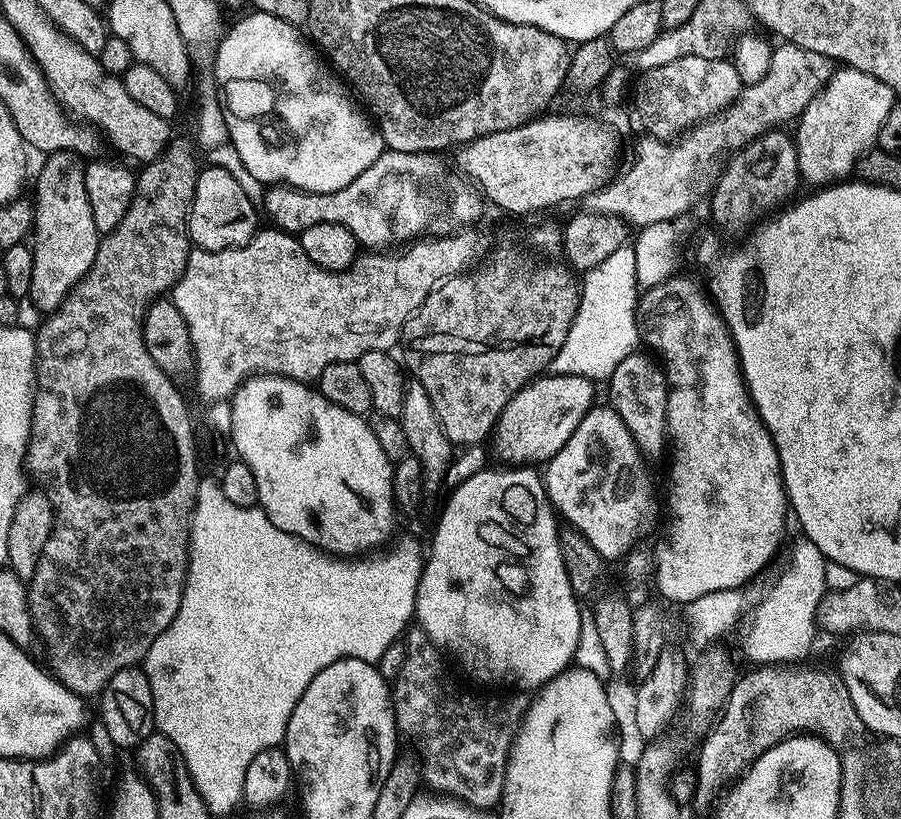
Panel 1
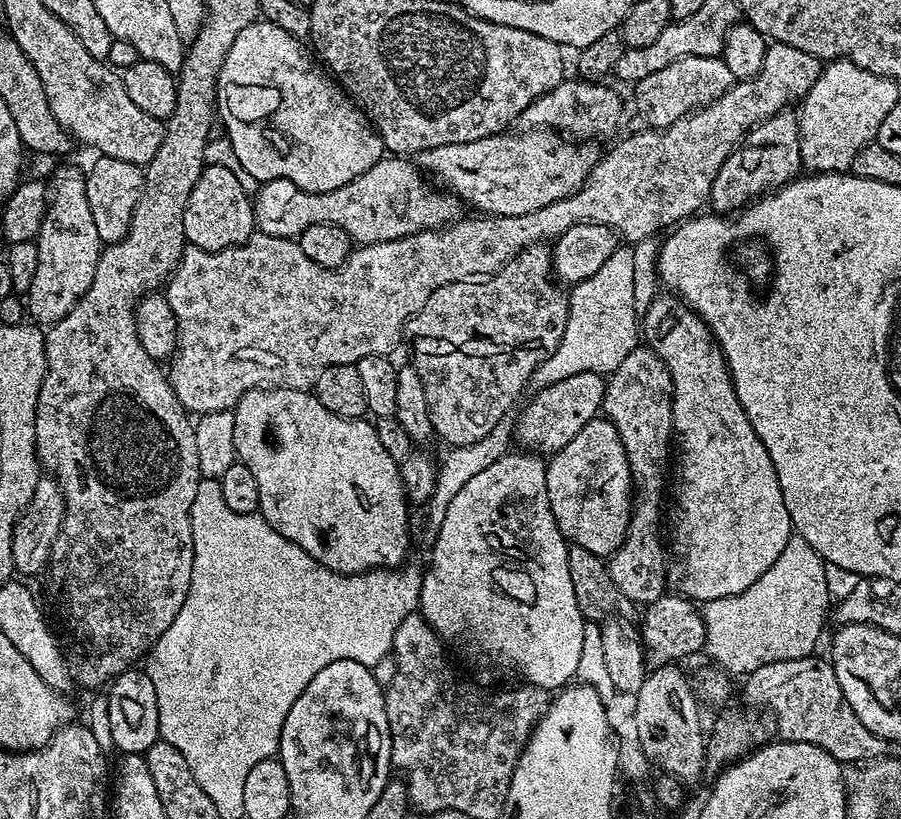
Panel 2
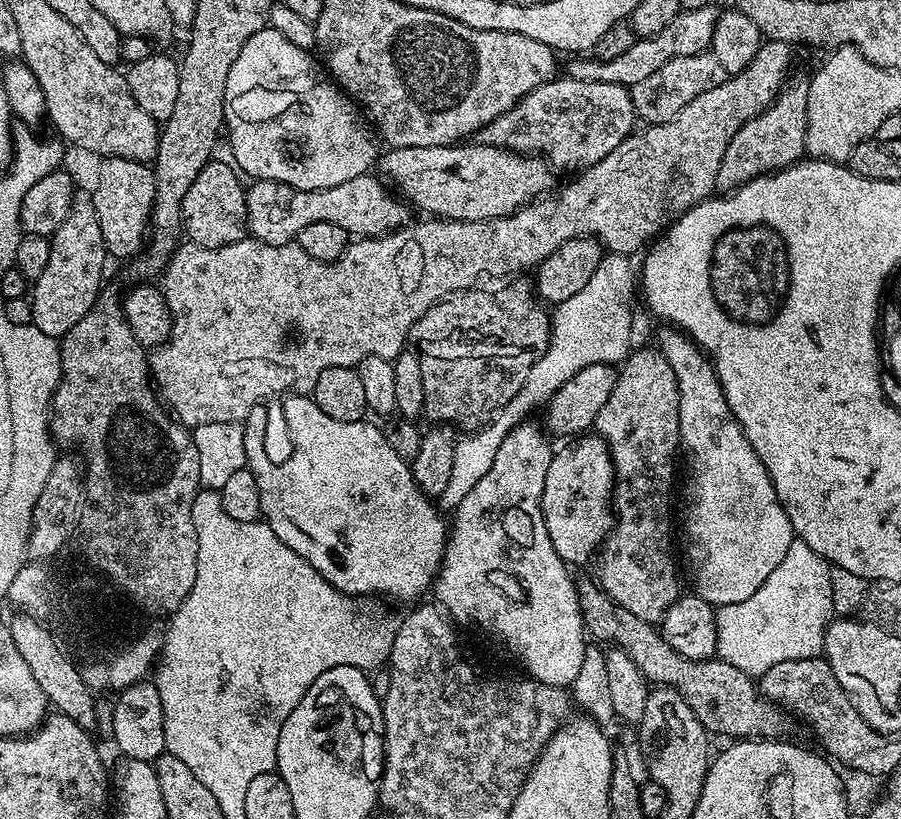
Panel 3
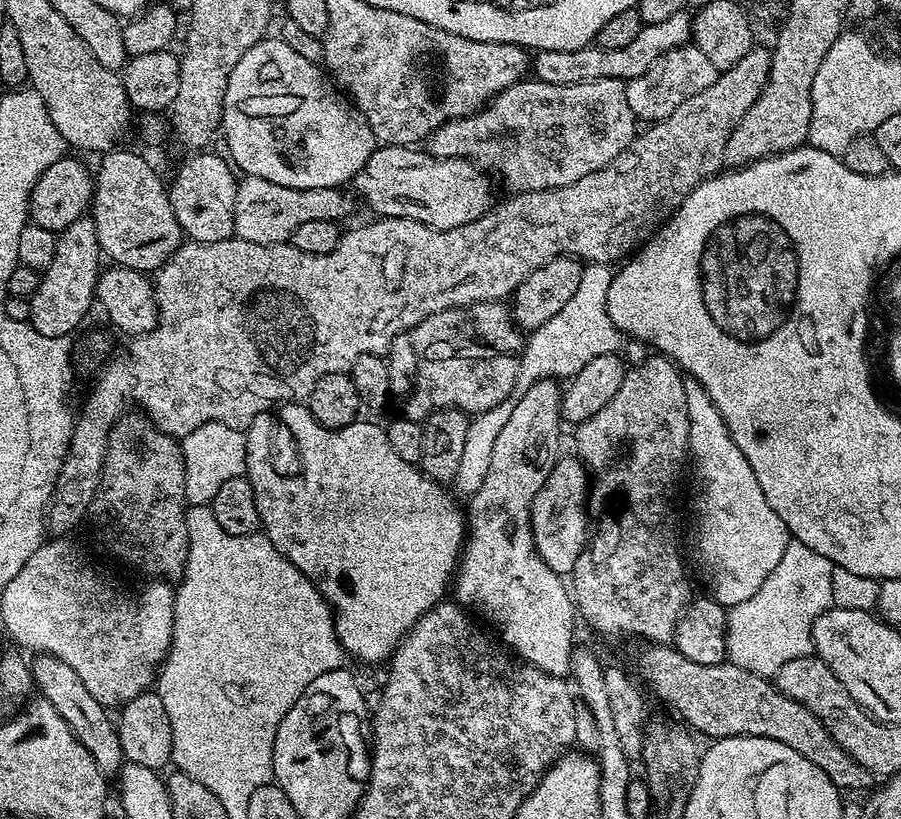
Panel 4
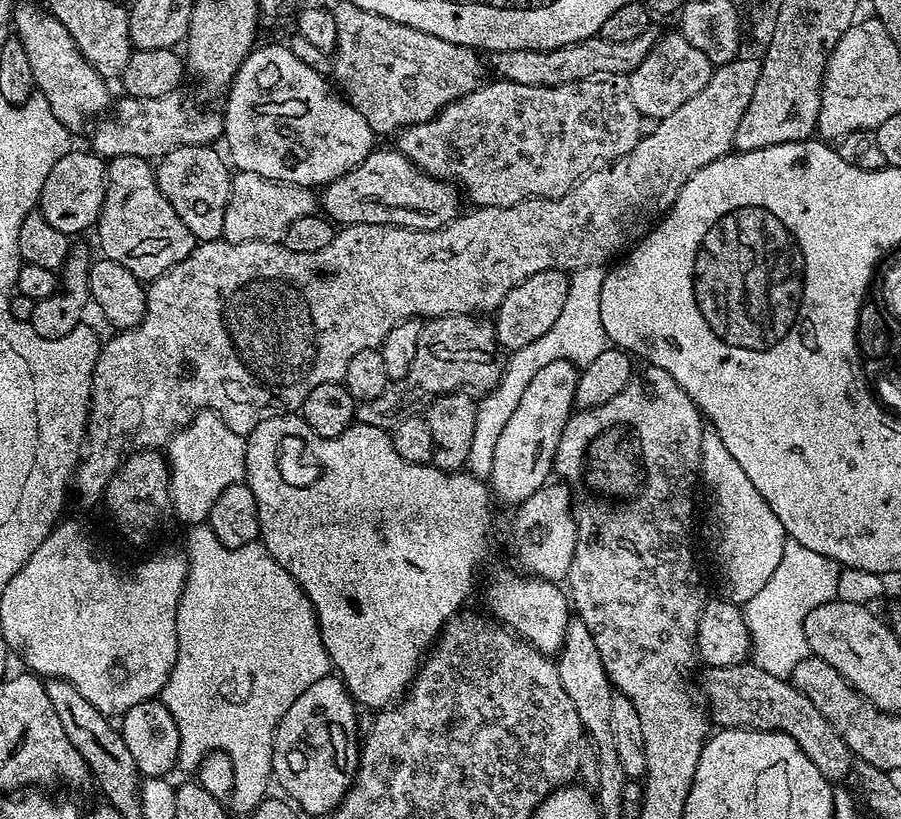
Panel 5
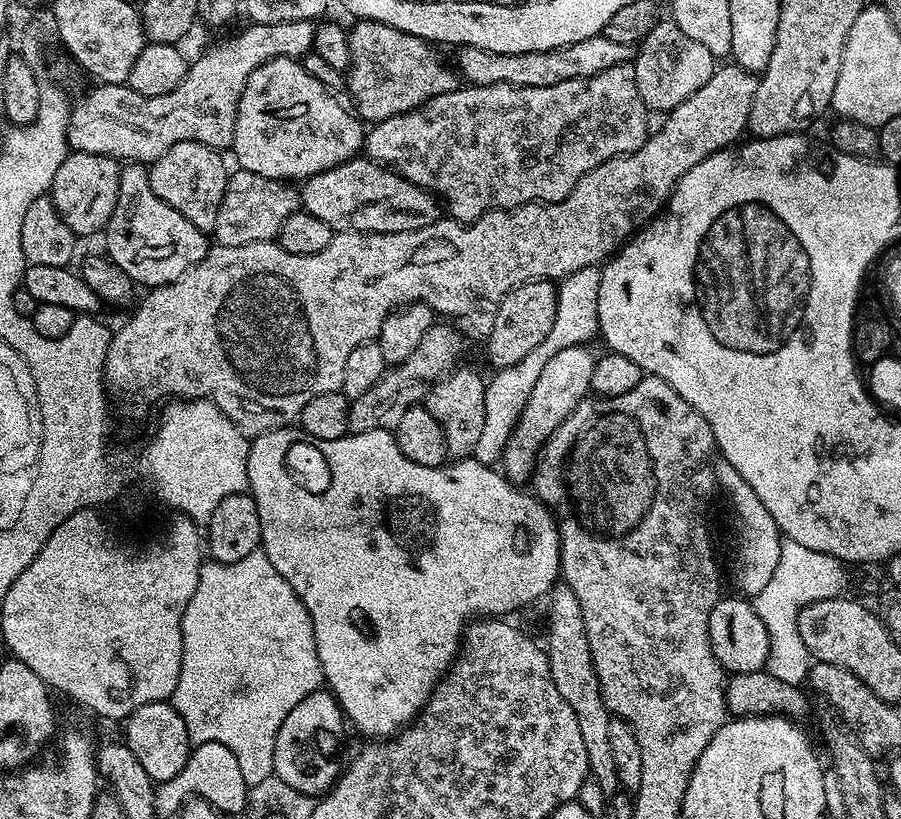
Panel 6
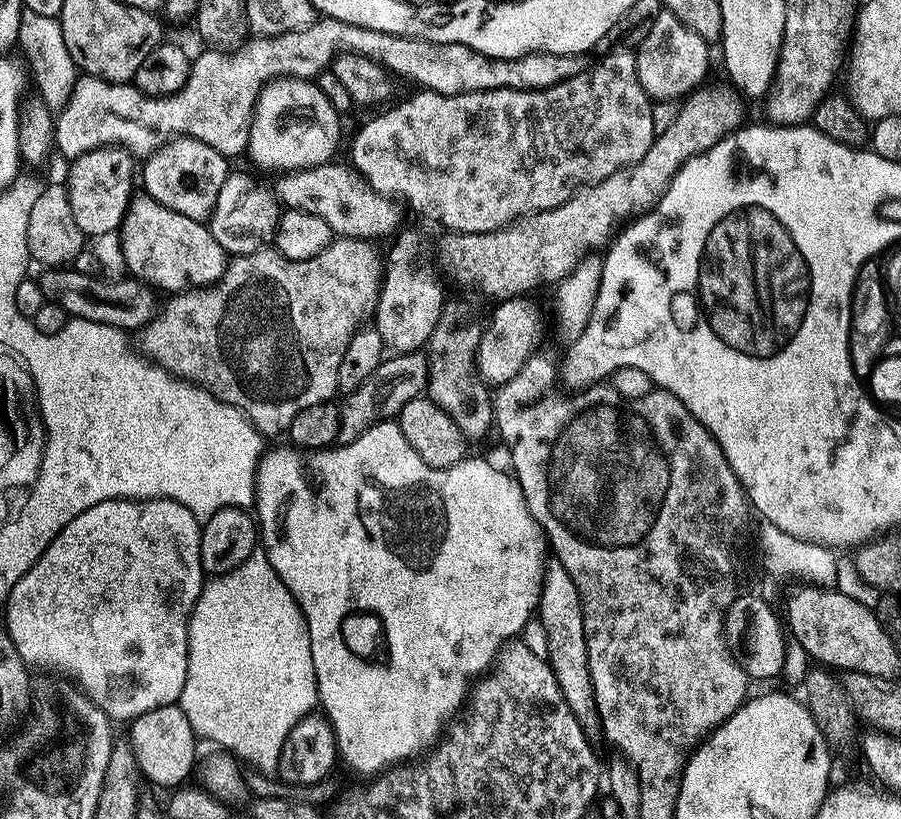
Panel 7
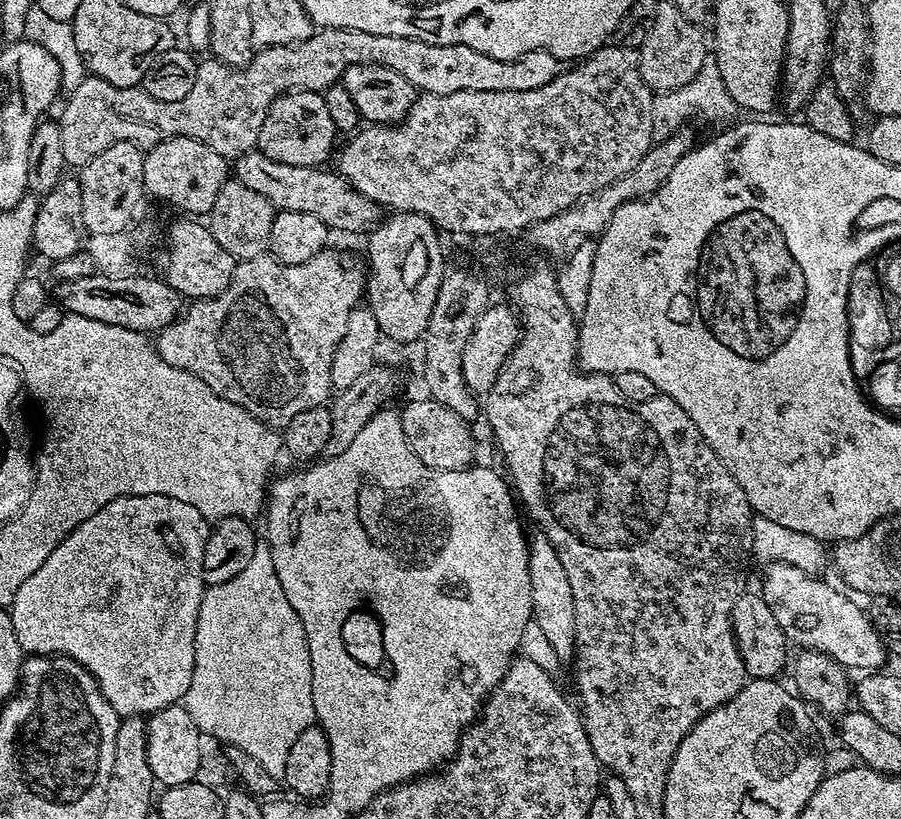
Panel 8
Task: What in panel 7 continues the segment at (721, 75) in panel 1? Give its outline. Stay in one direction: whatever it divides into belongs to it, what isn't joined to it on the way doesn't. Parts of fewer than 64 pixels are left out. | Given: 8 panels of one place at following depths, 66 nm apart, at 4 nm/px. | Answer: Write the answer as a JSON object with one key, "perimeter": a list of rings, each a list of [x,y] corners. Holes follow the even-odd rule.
{"perimeter":[[[661,10],[650,34],[646,34],[644,41],[635,49],[638,82],[642,82],[642,90],[646,90],[649,98],[656,102],[673,102],[687,97],[705,83],[708,50],[710,44],[699,34],[688,29],[674,14]]]}

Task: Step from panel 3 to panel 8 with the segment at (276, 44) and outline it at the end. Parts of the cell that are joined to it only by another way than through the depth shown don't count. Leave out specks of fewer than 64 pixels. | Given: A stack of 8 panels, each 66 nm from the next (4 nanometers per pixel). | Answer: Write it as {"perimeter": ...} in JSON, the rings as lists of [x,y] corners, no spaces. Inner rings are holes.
{"perimeter":[[[288,90],[273,100],[268,107],[266,118],[262,122],[259,151],[265,152],[274,162],[286,162],[290,166],[310,166],[315,168],[325,163],[324,159],[332,152],[332,143],[338,139],[334,122],[330,118],[330,110],[326,110],[326,102],[319,92],[305,92],[303,90]]]}

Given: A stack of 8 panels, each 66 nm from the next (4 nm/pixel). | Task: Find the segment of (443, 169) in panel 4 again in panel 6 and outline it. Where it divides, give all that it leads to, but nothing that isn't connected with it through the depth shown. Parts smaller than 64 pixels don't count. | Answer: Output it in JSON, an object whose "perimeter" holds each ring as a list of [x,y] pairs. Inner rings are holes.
{"perimeter":[[[353,158],[322,174],[309,176],[299,193],[303,211],[322,218],[333,233],[409,232],[429,228],[442,216],[441,201],[432,193],[367,158]]]}

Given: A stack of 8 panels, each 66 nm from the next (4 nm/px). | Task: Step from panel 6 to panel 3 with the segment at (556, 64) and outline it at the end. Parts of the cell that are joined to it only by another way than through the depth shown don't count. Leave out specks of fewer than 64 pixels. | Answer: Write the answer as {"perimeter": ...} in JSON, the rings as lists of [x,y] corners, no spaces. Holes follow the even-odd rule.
{"perimeter":[[[709,2],[701,8],[685,8],[666,26],[659,34],[653,36],[641,36],[636,39],[630,50],[624,51],[618,58],[609,60],[597,60],[595,58],[572,58],[568,64],[567,79],[578,82],[610,82],[611,84],[623,84],[631,86],[650,78],[654,70],[662,70],[666,62],[674,58],[686,58],[699,52],[708,52],[712,47],[715,24],[720,18],[715,3]]]}

